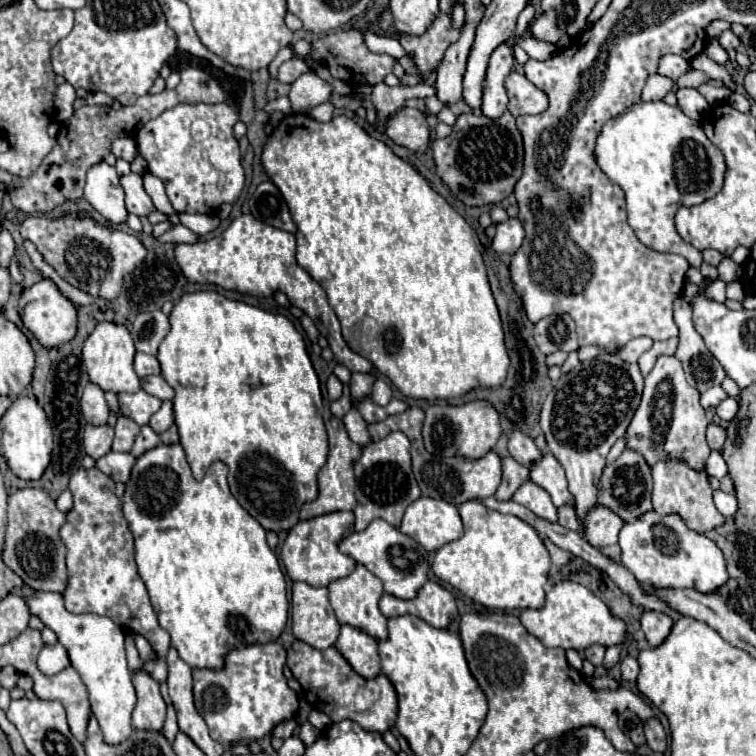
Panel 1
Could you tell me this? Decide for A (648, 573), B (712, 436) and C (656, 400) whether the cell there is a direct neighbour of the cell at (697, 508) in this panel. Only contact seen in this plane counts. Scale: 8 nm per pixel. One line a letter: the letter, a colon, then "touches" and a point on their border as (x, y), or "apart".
A: touches (681, 519)
B: apart
C: touches (680, 462)

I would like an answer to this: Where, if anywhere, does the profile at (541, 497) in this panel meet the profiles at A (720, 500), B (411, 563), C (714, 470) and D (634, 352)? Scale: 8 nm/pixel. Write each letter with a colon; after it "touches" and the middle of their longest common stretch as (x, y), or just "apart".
A: apart
B: apart
C: apart
D: apart

